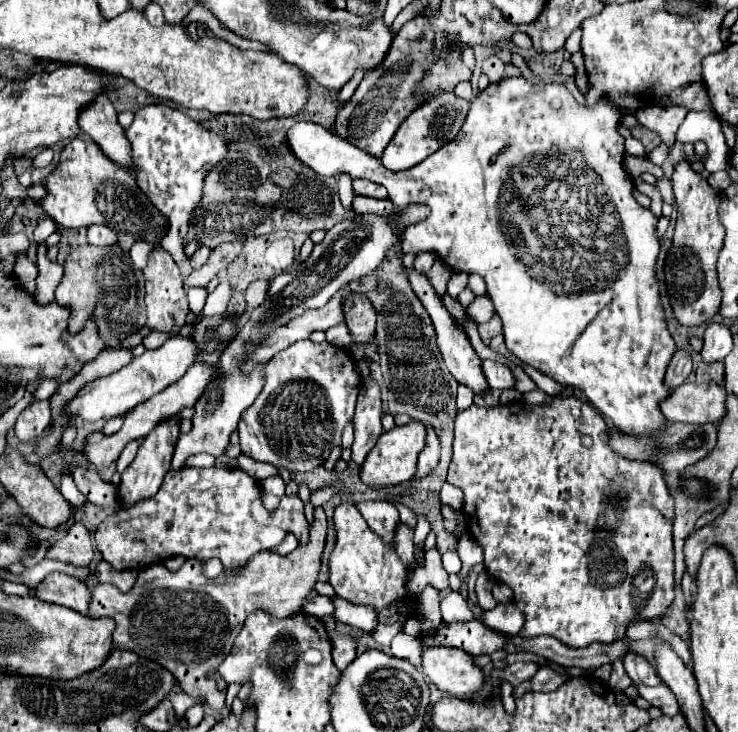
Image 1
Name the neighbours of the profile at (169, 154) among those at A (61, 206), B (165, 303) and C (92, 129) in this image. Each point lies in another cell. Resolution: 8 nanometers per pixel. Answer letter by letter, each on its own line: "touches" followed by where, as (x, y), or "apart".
A: touches (152, 203)
B: touches (173, 259)
C: touches (130, 148)

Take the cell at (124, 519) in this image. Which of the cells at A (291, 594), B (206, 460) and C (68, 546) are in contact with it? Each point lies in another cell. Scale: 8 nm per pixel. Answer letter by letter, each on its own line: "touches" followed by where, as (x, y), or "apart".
A: touches (247, 560)
B: touches (198, 467)
C: touches (93, 541)

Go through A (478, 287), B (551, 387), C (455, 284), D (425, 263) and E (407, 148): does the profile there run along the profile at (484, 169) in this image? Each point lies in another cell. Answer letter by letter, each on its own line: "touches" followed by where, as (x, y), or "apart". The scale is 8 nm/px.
A: touches (483, 280)
B: touches (543, 373)
C: touches (460, 270)
D: touches (427, 251)
E: touches (429, 154)

